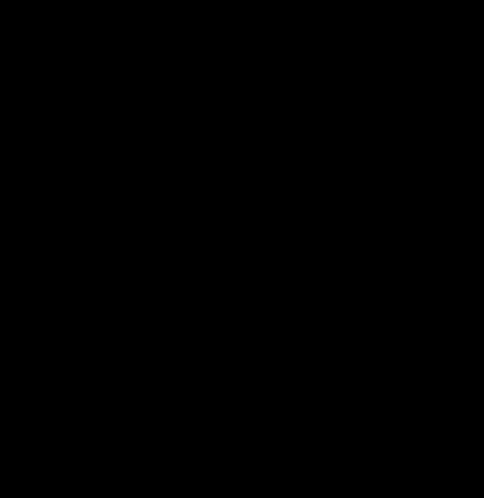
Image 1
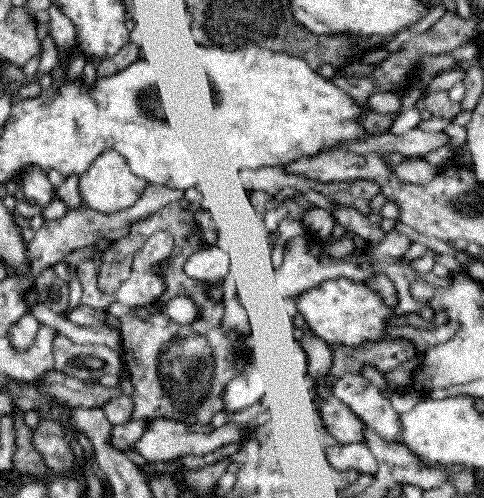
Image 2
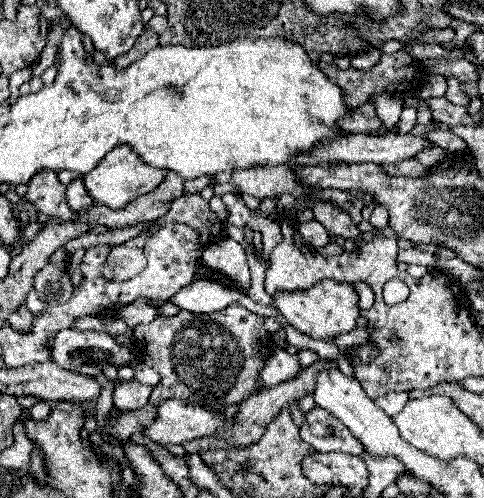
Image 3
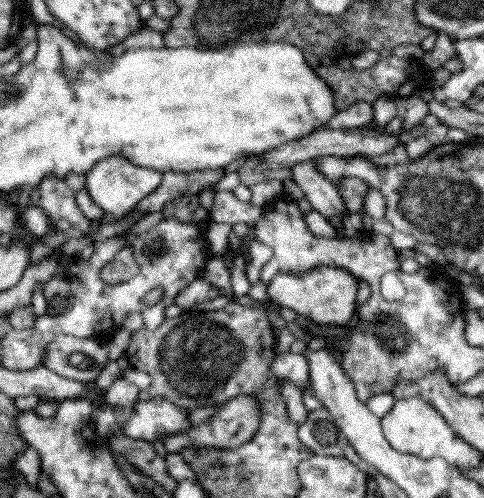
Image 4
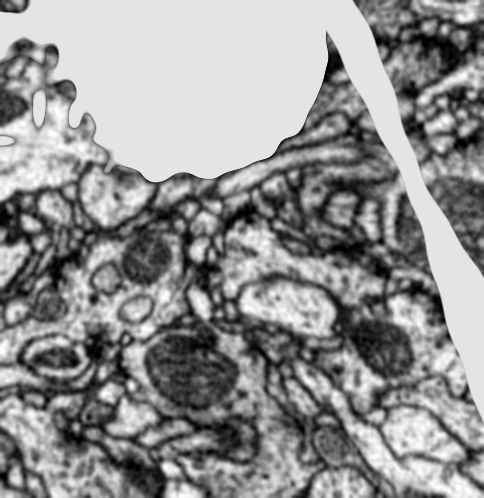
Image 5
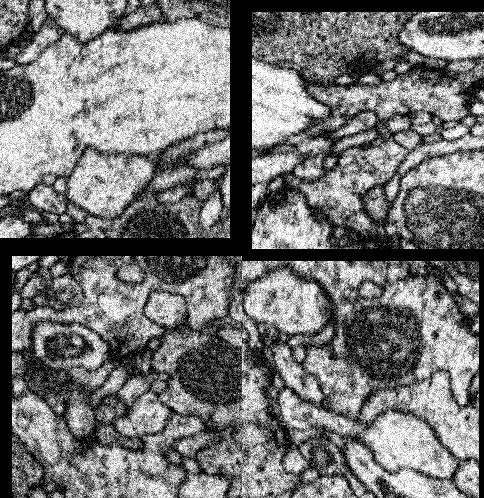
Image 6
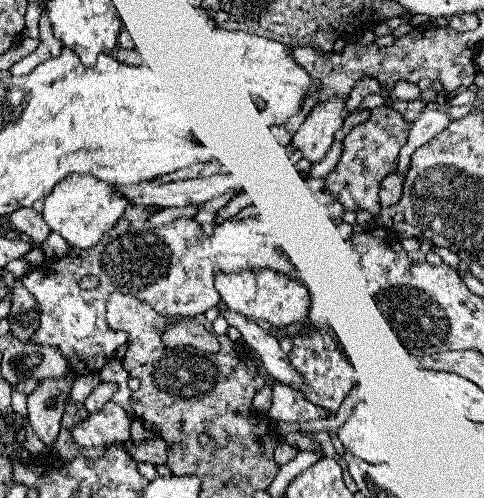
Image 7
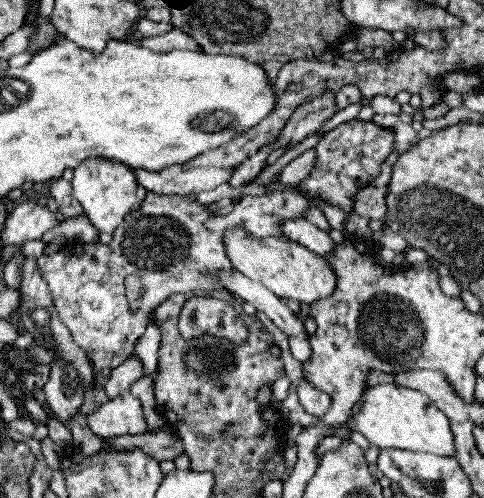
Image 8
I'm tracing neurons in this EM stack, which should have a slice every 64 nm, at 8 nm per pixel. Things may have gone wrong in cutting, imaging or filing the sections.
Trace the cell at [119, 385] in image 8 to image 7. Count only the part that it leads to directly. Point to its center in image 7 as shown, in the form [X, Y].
[96, 401]

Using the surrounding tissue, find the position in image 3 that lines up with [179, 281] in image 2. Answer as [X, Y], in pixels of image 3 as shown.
[198, 270]

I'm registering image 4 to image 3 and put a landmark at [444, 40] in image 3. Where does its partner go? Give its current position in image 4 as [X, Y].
[437, 46]

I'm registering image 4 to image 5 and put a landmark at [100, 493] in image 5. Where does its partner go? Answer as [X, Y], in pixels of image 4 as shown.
[111, 497]

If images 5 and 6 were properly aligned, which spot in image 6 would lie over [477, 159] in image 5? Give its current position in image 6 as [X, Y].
[460, 169]

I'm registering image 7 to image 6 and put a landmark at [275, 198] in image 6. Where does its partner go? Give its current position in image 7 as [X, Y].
[245, 214]

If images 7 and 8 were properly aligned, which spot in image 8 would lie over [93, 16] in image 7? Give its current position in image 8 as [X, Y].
[100, 6]

